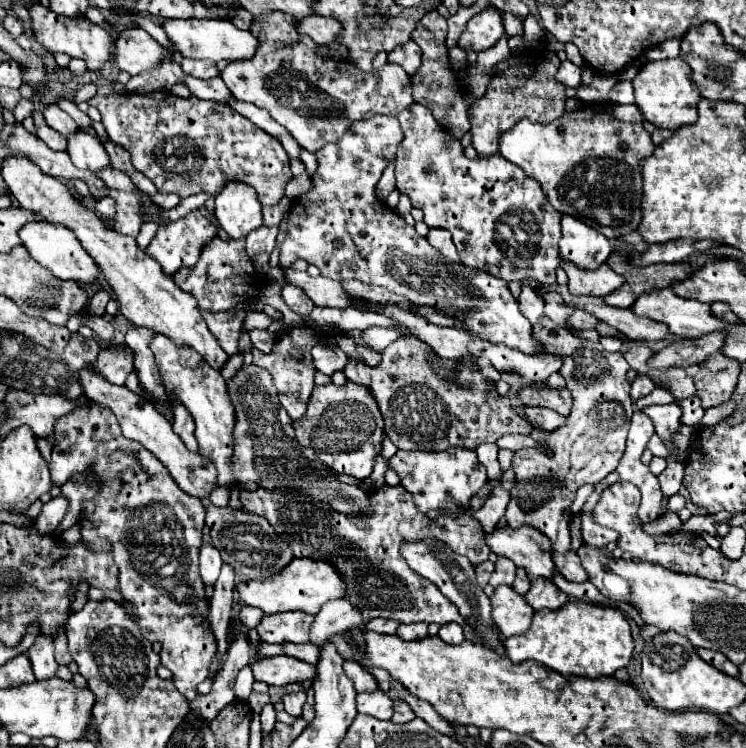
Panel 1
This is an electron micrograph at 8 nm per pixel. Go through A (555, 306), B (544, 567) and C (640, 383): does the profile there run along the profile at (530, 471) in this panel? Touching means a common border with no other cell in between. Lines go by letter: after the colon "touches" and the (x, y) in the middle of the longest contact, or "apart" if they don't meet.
A: touches (555, 321)
B: touches (528, 524)
C: touches (630, 393)

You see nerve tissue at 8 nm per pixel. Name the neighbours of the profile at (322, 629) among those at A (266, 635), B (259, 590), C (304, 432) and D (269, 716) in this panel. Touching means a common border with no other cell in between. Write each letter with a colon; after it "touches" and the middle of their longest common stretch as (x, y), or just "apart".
A: touches (309, 628)
B: touches (328, 601)
C: apart
D: apart

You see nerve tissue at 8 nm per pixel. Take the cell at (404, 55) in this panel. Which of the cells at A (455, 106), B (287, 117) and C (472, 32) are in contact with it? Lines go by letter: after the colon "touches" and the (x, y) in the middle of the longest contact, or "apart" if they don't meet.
A: touches (421, 55)
B: touches (401, 66)
C: apart

